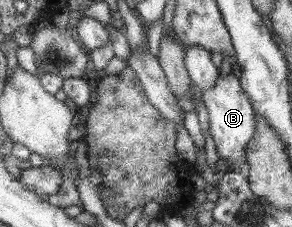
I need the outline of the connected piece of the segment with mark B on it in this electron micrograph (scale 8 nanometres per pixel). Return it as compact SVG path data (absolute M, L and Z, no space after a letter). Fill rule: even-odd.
M232 73L220 75L211 88L202 91L201 99L208 110L210 135L216 143L218 155L227 159L232 172L240 172L238 159L245 154L246 147L253 140L256 131L255 111L250 97L241 85L241 79Z

